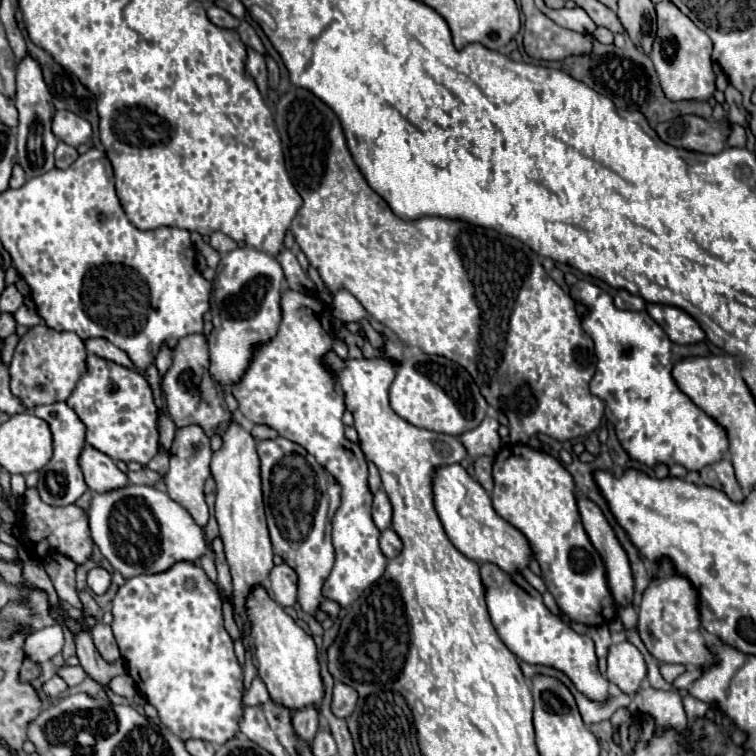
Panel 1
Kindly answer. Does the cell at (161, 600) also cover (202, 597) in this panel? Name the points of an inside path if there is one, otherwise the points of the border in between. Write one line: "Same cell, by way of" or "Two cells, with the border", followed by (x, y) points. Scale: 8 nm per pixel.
Same cell, by way of (183, 599), (193, 597)

